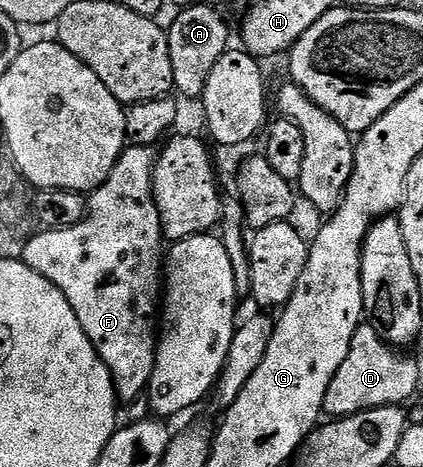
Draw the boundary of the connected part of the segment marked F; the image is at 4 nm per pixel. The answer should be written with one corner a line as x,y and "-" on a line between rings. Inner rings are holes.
128,146
118,158
114,170
88,196
88,214
82,222
62,230
37,231
26,242
22,263
42,274
70,302
86,338
106,362
121,401
136,400
148,391
156,361
158,309
162,304
162,261
166,256
166,237
160,225
154,198
152,175
156,169
157,149
152,146

